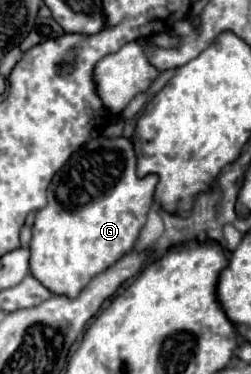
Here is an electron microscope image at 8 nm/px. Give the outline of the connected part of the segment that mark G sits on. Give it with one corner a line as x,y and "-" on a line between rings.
93,137
53,177
47,207
37,211
31,239
31,275
55,295
77,295
93,275
131,251
147,221
157,175
137,177
137,155
129,137

